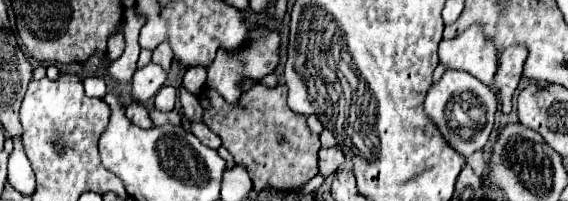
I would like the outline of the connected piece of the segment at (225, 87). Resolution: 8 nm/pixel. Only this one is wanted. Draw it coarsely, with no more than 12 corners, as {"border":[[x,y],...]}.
{"border":[[252,26],[236,54],[218,50],[206,86],[234,104],[240,78],[260,81],[278,64],[278,30]]}

